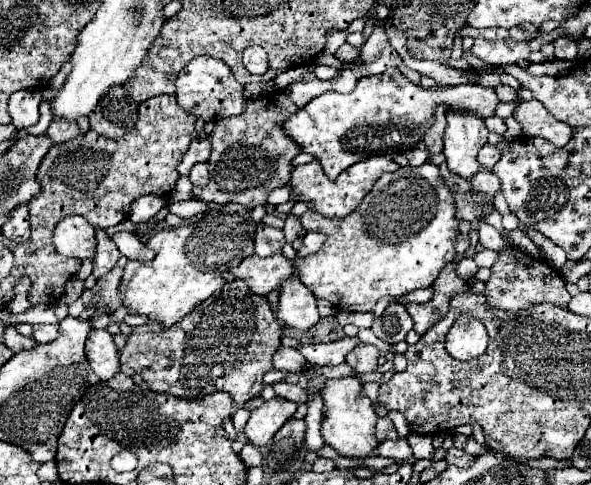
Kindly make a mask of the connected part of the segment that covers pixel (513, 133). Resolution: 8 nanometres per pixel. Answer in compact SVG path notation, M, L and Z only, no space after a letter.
M514 115L506 117L506 119L504 119L504 123L506 123L506 127L508 127L508 131L504 133L504 137L506 137L506 139L516 139L516 137L520 137L520 135L522 135L520 123L514 119Z

